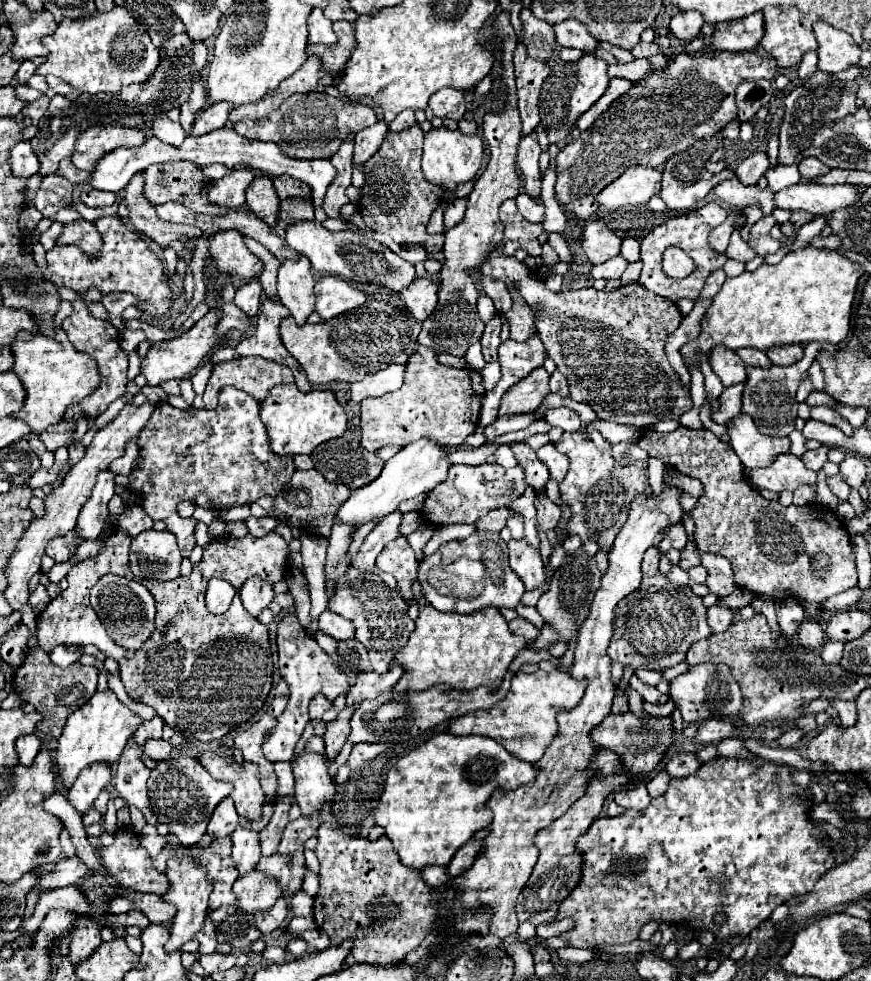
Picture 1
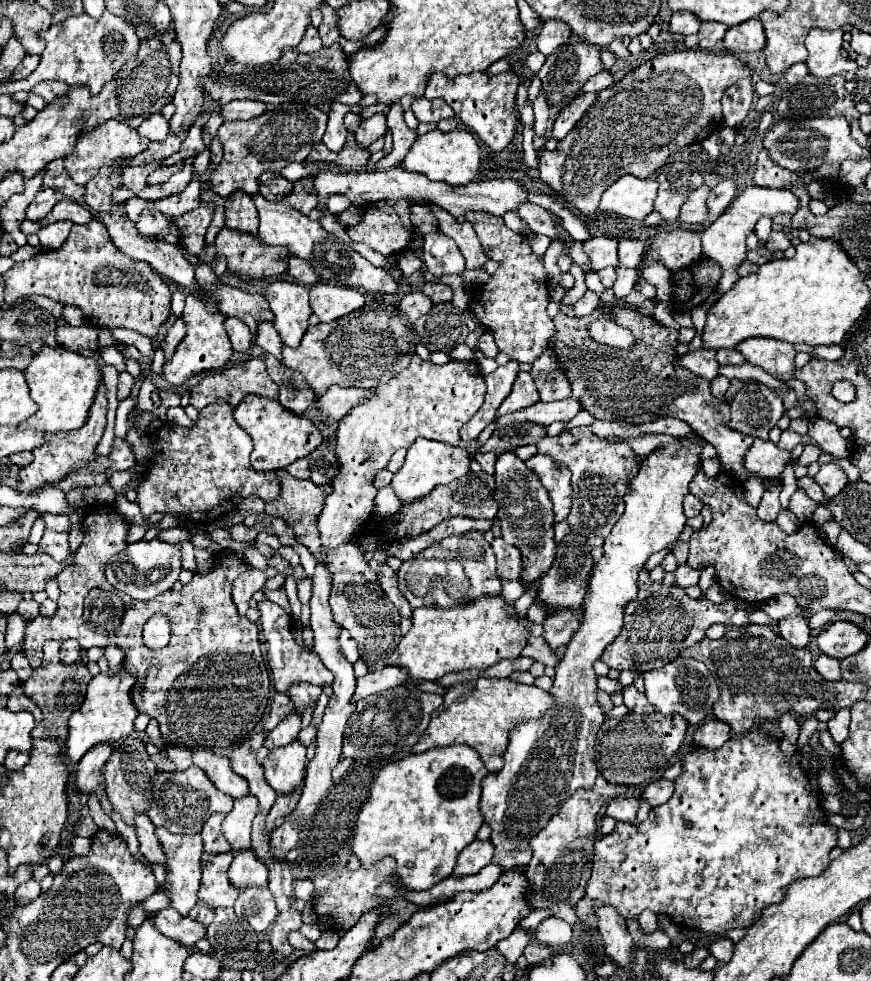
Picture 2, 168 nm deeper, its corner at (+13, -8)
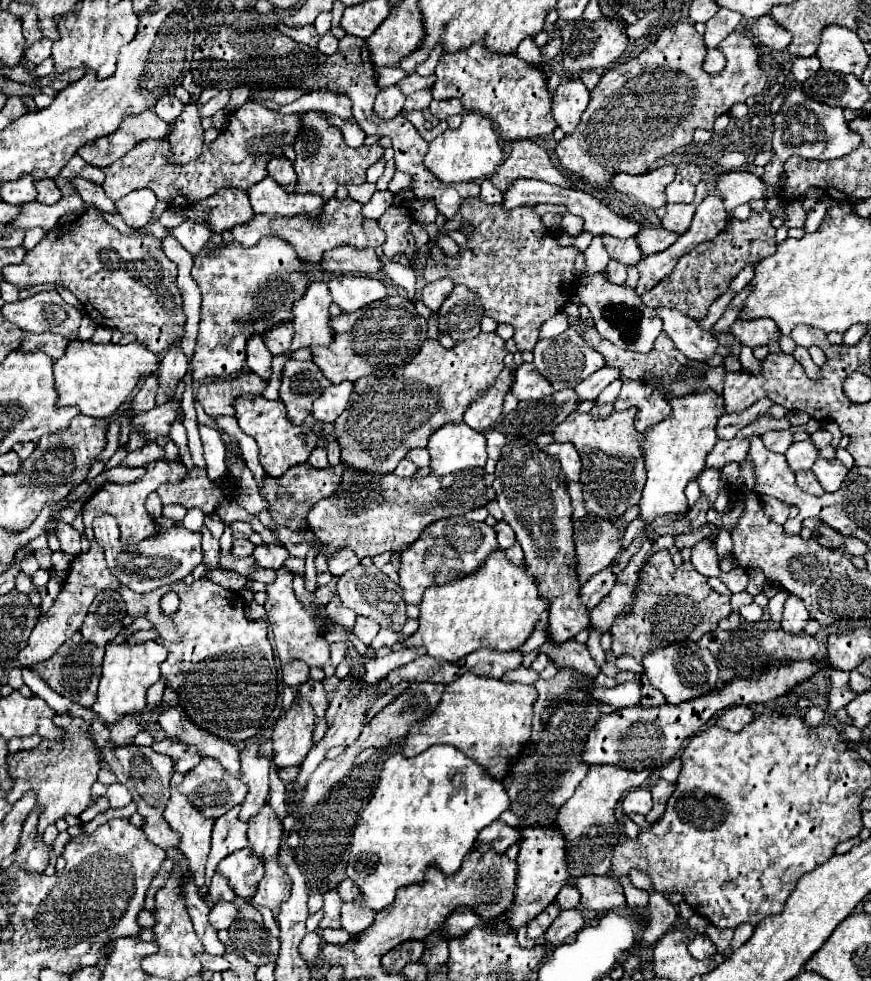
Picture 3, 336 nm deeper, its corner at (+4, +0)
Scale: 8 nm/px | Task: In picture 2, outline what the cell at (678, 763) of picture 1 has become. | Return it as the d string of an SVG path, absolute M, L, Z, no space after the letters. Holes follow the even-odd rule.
M658 779L658 781L652 781L642 795L650 801L652 807L656 807L656 805L664 803L672 795L672 791L674 791L674 781L670 781L670 779Z

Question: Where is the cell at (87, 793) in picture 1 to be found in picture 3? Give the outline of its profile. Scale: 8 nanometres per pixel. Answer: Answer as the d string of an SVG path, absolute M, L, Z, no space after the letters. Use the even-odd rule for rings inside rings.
M139 715L123 717L117 721L117 725L111 727L111 741L115 745L129 745L129 743L133 743L133 739L139 731L141 731L141 717Z

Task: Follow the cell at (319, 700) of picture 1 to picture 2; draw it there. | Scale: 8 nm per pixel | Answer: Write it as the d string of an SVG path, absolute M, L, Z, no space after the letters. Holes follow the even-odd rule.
M292 685L292 693L288 693L288 697L292 699L294 707L304 713L312 701L318 701L322 689L314 687L314 685Z

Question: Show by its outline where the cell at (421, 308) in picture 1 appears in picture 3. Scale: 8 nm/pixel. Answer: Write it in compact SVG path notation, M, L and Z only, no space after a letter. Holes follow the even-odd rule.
M443 277L439 281L433 281L433 283L427 283L423 287L423 295L421 295L421 301L431 309L431 311L439 311L439 307L443 305L443 301L449 297L449 293L453 291L453 281Z

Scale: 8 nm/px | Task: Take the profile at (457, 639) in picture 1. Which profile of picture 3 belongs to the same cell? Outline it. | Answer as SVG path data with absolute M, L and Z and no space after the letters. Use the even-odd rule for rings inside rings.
M503 549L493 551L485 563L459 579L453 579L445 585L431 585L423 593L423 601L419 605L421 615L419 615L419 629L415 635L411 635L405 643L405 647L425 647L427 655L443 661L457 661L465 655L469 655L475 649L481 647L491 647L497 651L513 651L521 643L527 641L527 637L533 633L535 623L539 621L539 615L549 609L549 601L541 597L537 589L535 577L527 575L527 565L513 565Z

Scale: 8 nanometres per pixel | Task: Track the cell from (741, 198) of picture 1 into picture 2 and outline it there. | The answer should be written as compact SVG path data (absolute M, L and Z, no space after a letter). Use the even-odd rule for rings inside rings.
M702 185L698 191L694 191L688 201L682 205L682 215L690 215L694 219L684 219L680 217L682 223L702 223L708 217L708 195L710 195L710 187Z

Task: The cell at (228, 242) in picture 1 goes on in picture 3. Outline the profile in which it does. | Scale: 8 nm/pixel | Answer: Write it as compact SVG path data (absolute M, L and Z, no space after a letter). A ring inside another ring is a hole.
M331 197L329 201L325 201L325 207L317 217L311 217L311 215L295 215L295 217L255 215L245 225L235 225L231 229L231 233L233 233L235 241L245 247L257 245L257 241L265 235L281 235L297 249L297 255L307 263L319 263L323 259L325 251L331 251L339 245L353 245L353 247L365 249L365 247L379 247L385 243L385 231L377 225L377 221L365 219L361 213L361 205L351 197L345 197L345 199Z

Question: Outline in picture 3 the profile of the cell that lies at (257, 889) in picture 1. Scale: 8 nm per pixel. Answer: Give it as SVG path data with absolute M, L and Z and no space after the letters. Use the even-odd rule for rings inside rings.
M263 805L257 815L249 821L249 847L263 859L269 859L279 853L279 843L283 835L283 823L271 805Z

